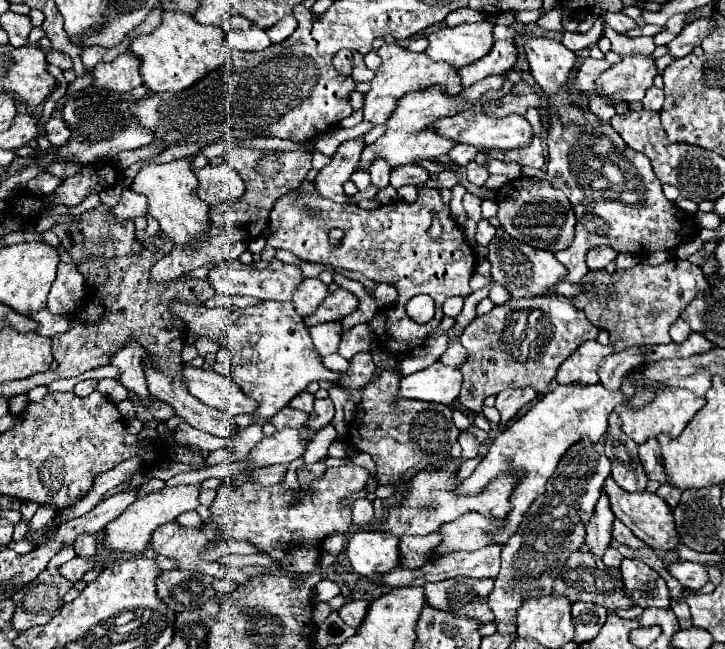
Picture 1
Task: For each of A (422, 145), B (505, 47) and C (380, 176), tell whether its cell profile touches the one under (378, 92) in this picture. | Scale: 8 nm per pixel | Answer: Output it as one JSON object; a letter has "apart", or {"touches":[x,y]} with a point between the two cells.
{"A":{"touches":[418,89]},"B":{"touches":[460,79]},"C":"apart"}

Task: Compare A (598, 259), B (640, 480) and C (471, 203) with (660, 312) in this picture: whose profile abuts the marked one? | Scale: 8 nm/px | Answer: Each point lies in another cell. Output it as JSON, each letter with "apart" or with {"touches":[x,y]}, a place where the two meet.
{"A":{"touches":[597,269]},"B":"apart","C":"apart"}

